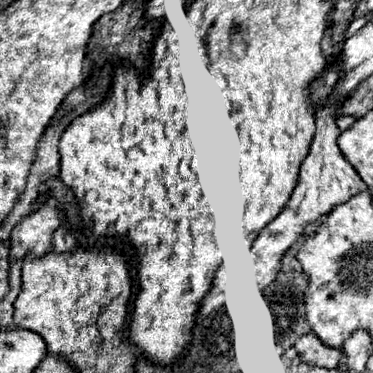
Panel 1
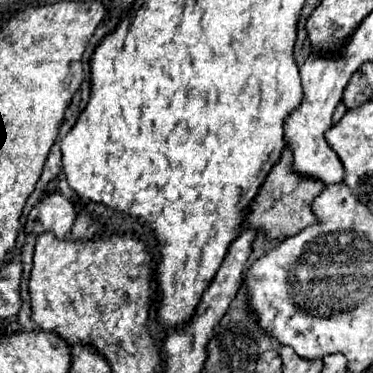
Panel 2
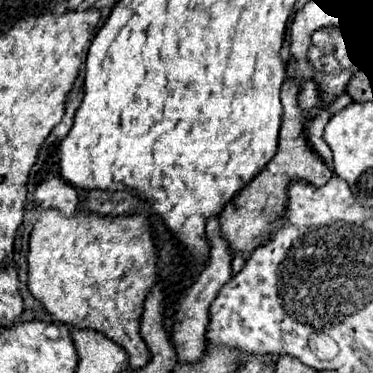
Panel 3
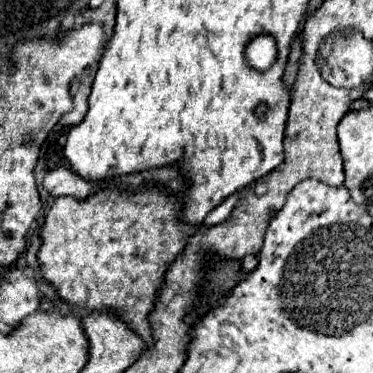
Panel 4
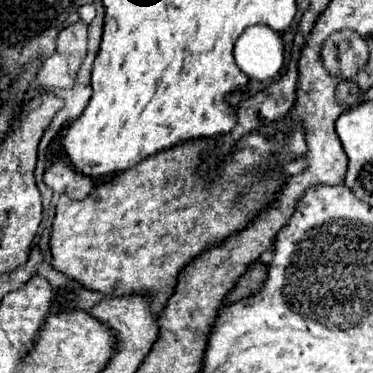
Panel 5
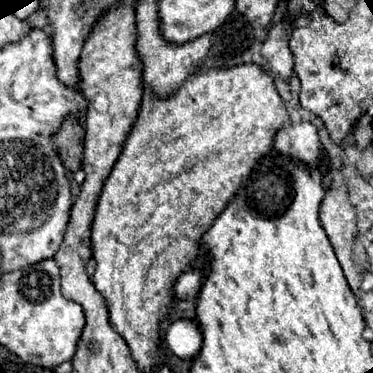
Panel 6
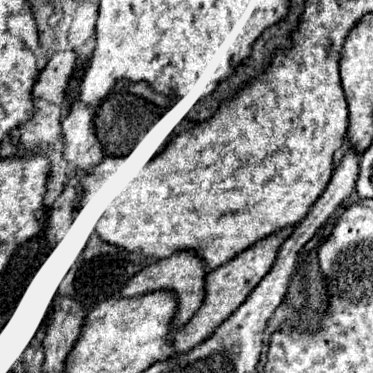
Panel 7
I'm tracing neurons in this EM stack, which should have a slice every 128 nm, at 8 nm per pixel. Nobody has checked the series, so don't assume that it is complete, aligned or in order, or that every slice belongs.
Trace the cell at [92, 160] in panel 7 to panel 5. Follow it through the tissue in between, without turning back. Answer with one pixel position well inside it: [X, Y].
[62, 178]

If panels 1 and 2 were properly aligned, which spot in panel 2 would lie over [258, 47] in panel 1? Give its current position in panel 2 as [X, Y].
[234, 52]

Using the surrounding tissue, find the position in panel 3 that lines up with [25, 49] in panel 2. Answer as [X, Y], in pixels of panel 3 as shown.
[26, 42]

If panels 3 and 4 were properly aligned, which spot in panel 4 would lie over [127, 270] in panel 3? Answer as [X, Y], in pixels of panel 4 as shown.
[132, 269]

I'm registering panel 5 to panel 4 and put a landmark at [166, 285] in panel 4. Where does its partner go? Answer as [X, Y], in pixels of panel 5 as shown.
[170, 286]

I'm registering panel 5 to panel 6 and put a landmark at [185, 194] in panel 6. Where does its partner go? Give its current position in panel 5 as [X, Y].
[192, 181]

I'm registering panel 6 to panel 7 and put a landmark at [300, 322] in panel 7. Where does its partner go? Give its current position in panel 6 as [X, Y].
[37, 111]

